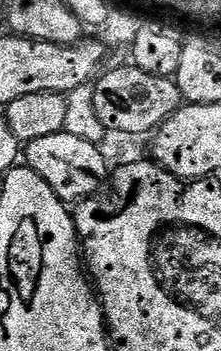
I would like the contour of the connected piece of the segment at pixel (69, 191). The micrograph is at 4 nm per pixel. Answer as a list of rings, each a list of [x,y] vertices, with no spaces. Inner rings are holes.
[[[62,129],[57,134],[41,136],[27,143],[23,147],[22,158],[31,170],[46,180],[46,184],[50,184],[50,188],[54,188],[65,204],[79,204],[85,198],[97,197],[109,181],[110,165],[104,159],[102,150],[90,140],[70,135]]]

